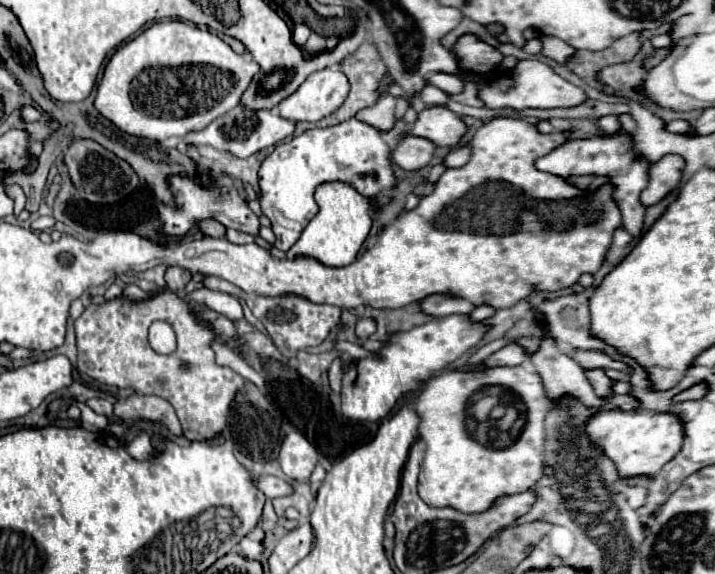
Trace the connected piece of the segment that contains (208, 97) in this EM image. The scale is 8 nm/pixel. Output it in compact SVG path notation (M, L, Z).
M180 20L156 22L112 54L98 84L94 106L104 118L114 122L126 134L160 142L172 136L186 136L192 130L202 130L214 118L236 108L240 96L258 70L260 66L254 60L236 54L226 42L208 30L200 30Z

